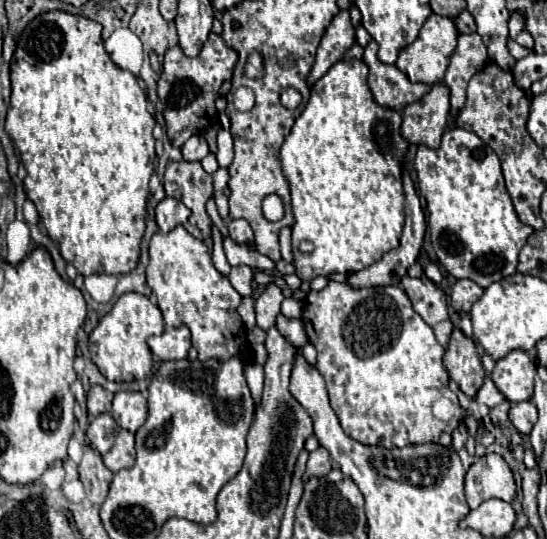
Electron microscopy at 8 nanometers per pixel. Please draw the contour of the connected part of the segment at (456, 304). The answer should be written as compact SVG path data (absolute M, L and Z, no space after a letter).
M458 280L454 284L454 288L452 288L452 294L450 294L452 308L456 312L468 312L474 306L474 302L482 296L482 292L484 290L476 282L472 282L472 280Z

